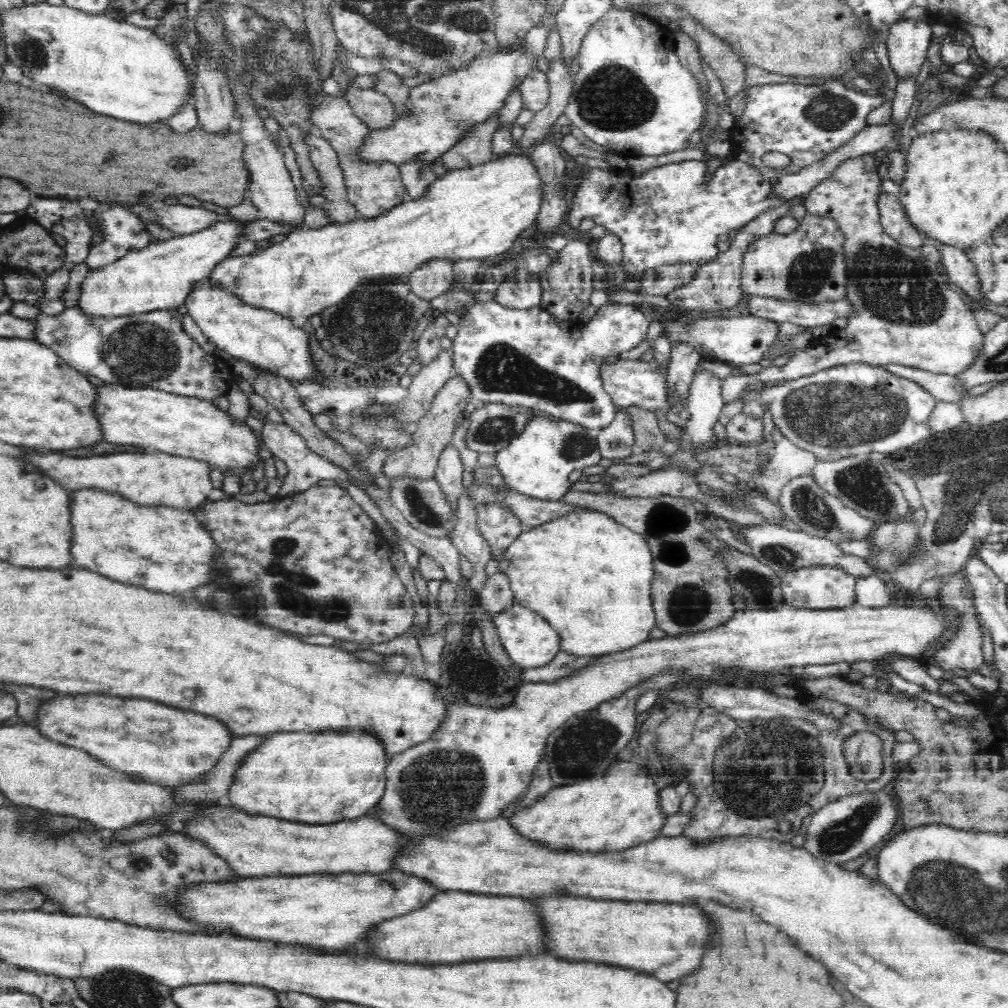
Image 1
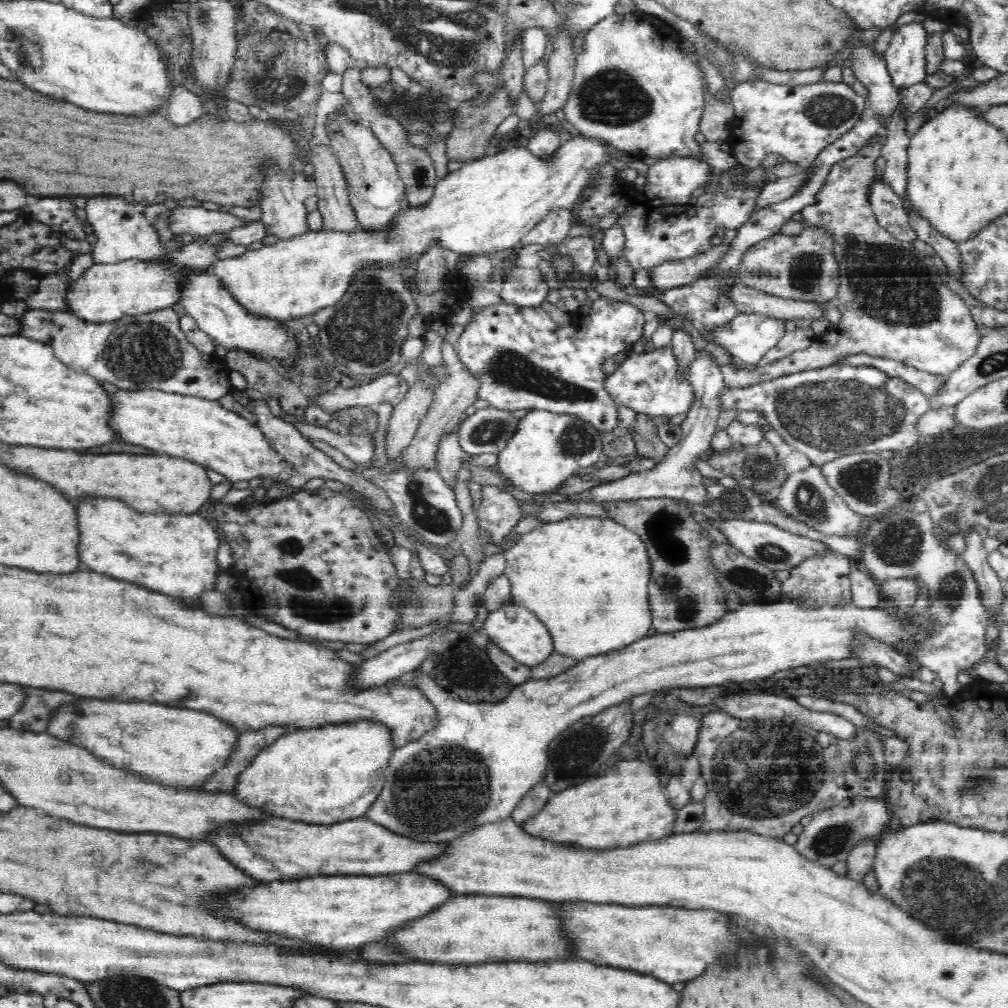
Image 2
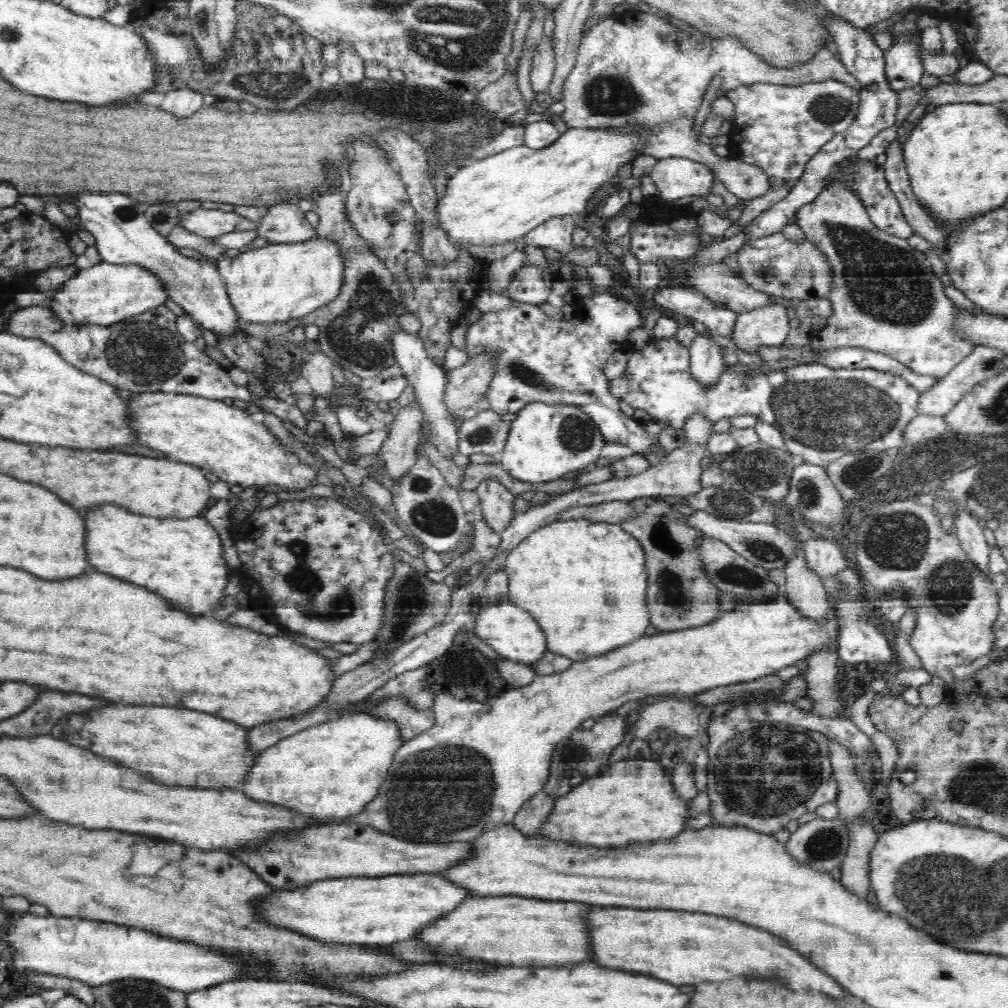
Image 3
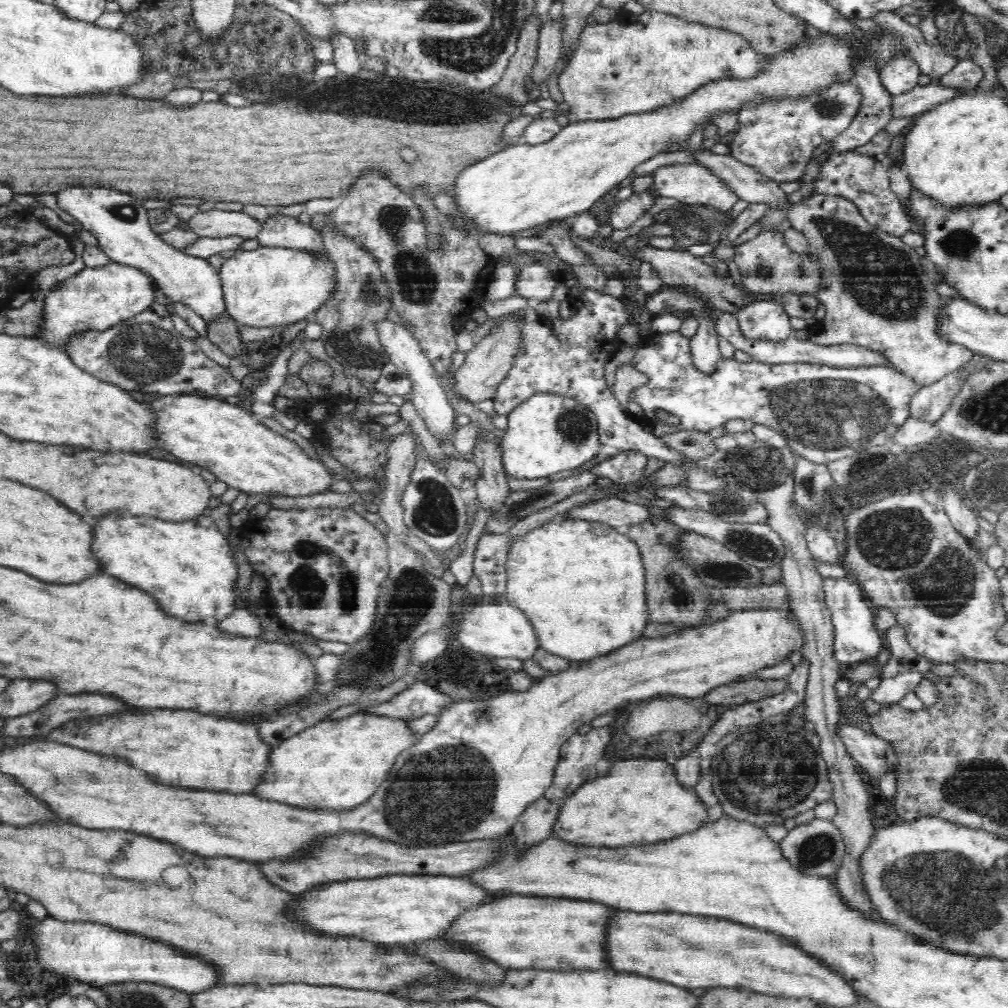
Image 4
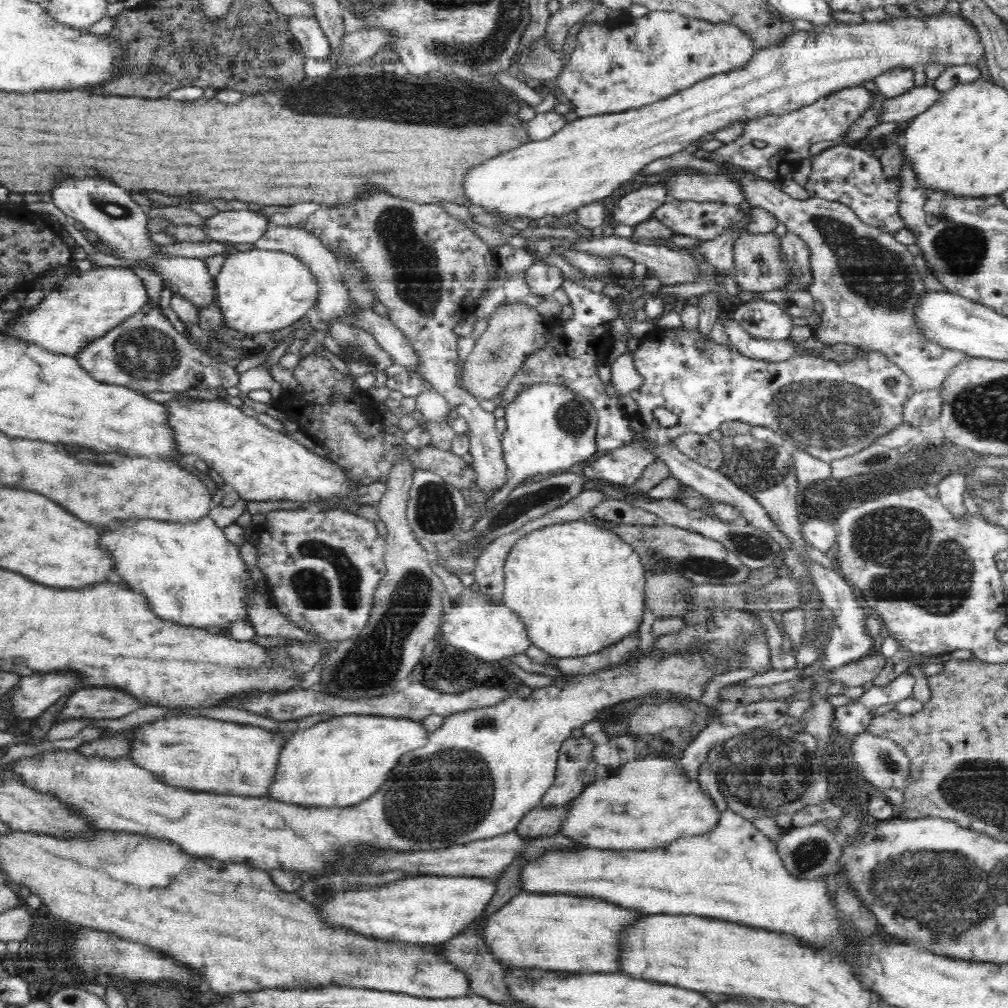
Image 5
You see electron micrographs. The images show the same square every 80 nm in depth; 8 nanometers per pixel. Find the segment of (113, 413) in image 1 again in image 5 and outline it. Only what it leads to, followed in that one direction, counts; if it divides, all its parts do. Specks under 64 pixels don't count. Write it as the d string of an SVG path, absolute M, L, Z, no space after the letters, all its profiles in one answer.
M226 401L168 402L168 424L174 435L178 454L196 454L232 486L244 500L290 500L302 504L316 504L326 500L340 500L360 485L346 477L342 467L326 457L306 449L281 432L267 428L261 418L247 416Z

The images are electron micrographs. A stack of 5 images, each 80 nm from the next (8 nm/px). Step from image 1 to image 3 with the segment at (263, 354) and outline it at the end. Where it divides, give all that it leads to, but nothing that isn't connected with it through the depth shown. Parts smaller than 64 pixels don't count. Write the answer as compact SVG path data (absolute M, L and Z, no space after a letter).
M79 192L72 195L80 217L80 229L93 234L101 260L112 264L140 264L161 278L169 298L204 328L216 334L230 334L238 328L238 315L230 302L226 284L215 264L186 257L150 226L145 213L149 204L140 204L124 193Z

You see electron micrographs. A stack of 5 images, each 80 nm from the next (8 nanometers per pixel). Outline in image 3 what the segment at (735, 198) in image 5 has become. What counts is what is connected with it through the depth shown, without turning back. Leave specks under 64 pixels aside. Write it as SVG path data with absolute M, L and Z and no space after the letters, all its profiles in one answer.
M686 158L660 159L649 172L658 186L656 200L664 200L666 208L672 200L682 198L712 198L710 190L714 186L714 174L706 165Z

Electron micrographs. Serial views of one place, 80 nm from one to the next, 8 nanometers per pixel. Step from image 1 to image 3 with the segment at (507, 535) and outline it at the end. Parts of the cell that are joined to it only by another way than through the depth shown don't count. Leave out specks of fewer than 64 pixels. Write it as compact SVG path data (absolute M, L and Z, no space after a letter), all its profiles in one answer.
M492 477L482 480L475 491L479 496L483 519L490 529L501 533L514 518L515 494Z

